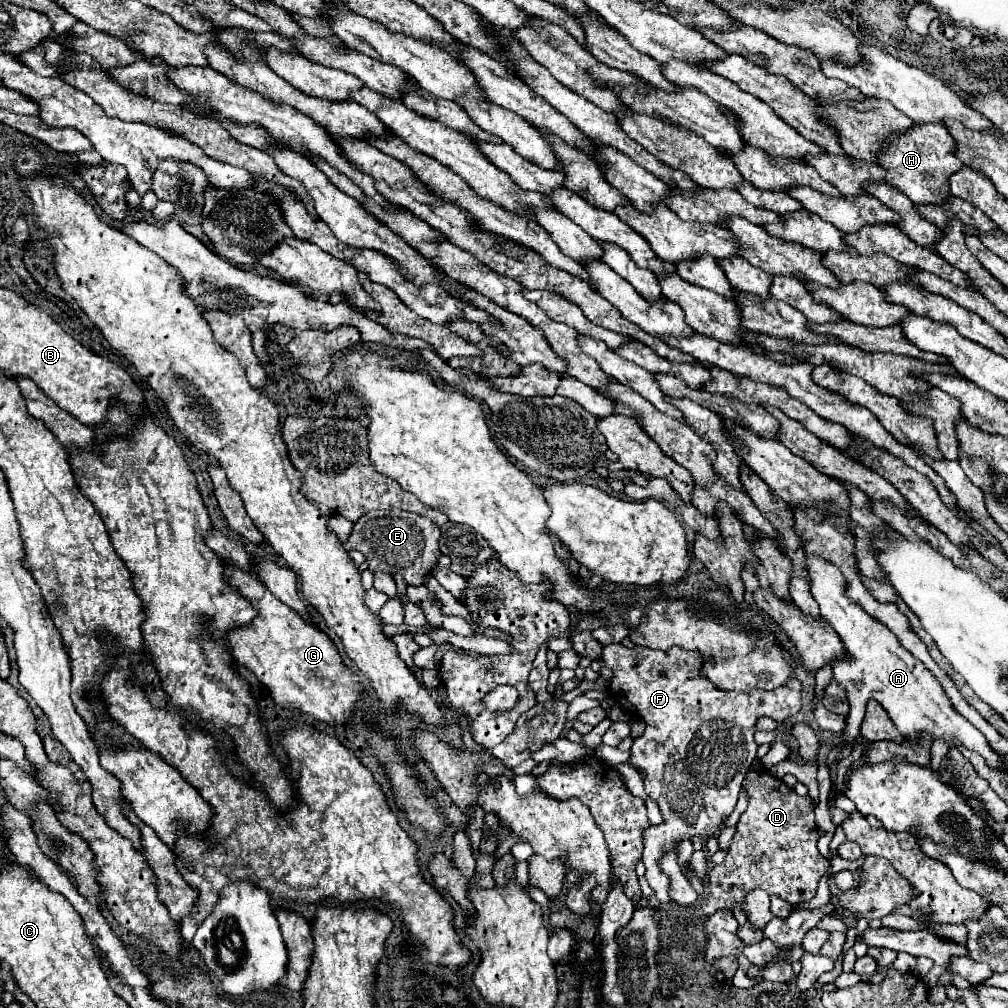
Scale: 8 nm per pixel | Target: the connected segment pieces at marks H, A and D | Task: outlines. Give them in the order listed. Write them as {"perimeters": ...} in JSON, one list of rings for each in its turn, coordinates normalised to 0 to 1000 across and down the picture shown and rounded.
{"perimeters":[[[[907,123],[903,131],[887,135],[879,145],[879,151],[871,155],[875,167],[879,167],[879,181],[893,187],[907,202],[925,202],[935,204],[944,196],[942,192],[942,175],[956,167],[954,159],[948,157],[946,137],[940,127],[935,123]]],[[[802,552],[802,569],[806,591],[813,599],[815,611],[825,619],[839,645],[843,647],[841,655],[831,655],[825,659],[827,675],[835,679],[835,685],[843,694],[839,722],[835,724],[835,738],[839,740],[853,730],[859,696],[871,694],[883,708],[887,720],[903,734],[903,738],[911,738],[911,726],[923,726],[925,734],[938,734],[942,742],[948,742],[948,734],[952,734],[956,742],[976,750],[984,764],[994,764],[994,752],[982,742],[974,726],[944,702],[933,677],[917,663],[917,659],[907,653],[877,619],[861,611],[851,599],[839,593],[839,575],[833,565],[812,552]]],[[[760,764],[742,766],[738,774],[738,782],[742,784],[744,796],[740,806],[734,810],[730,817],[730,827],[726,831],[722,849],[716,857],[704,861],[700,889],[694,893],[694,899],[700,909],[712,903],[728,903],[728,899],[738,901],[740,889],[748,883],[758,883],[762,887],[770,887],[784,897],[796,897],[808,891],[812,873],[821,861],[821,853],[812,845],[810,835],[813,831],[812,821],[808,817],[808,794],[804,790],[792,790],[786,782],[782,782],[776,774],[768,772]]]]}

